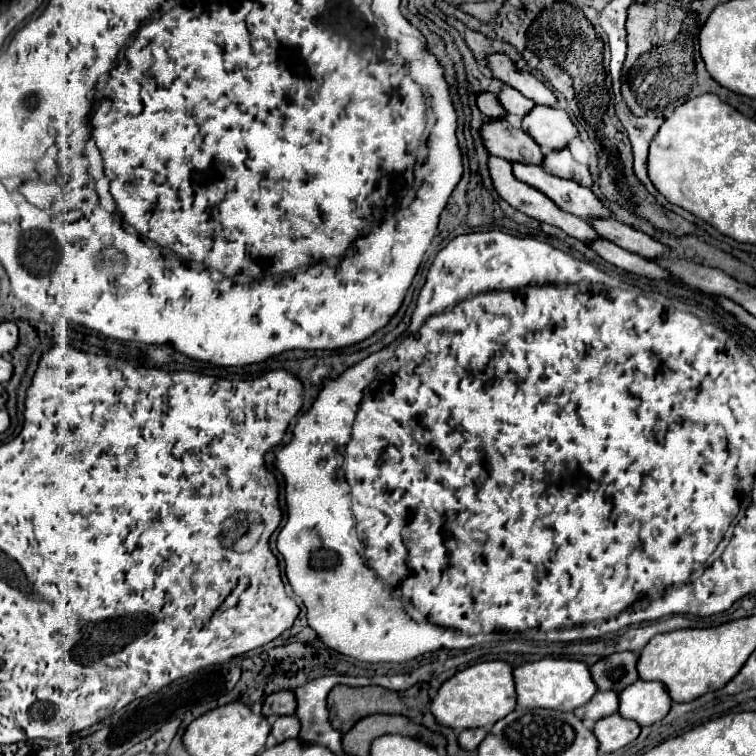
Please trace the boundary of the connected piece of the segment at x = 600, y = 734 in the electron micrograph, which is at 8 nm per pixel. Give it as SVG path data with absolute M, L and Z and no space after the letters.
M619 714L601 718L593 728L593 734L599 742L599 752L603 750L603 754L615 752L615 750L623 748L625 744L633 742L639 736L639 732L641 732L641 726L637 722L627 720Z

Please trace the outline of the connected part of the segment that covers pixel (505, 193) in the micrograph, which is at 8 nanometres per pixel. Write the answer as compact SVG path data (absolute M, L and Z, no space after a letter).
M489 156L489 174L491 174L491 180L493 180L493 186L497 190L497 194L509 202L515 210L539 220L539 222L545 222L545 224L553 224L557 228L561 228L565 234L585 242L593 236L597 236L597 232L583 220L583 218L577 218L575 214L569 214L565 210L561 210L559 206L555 206L553 202L549 202L549 198L545 194L541 194L539 190L535 190L533 186L527 186L525 182L519 182L517 178L513 178L513 172L511 172L511 164L505 160L505 158L497 158L497 156Z

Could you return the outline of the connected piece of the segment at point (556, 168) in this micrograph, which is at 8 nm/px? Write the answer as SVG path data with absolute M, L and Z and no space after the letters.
M565 148L561 150L551 150L543 156L543 166L559 176L559 178L569 178L569 180L575 180L575 182L581 182L583 186L591 186L593 180L591 180L591 174L587 170L585 164L579 164L571 158L571 152Z

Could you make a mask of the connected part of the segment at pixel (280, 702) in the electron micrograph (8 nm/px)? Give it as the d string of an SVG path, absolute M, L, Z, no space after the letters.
M281 690L277 694L269 694L269 698L265 698L263 702L263 716L271 718L271 716L289 716L293 714L297 708L295 702L295 694L289 690Z

